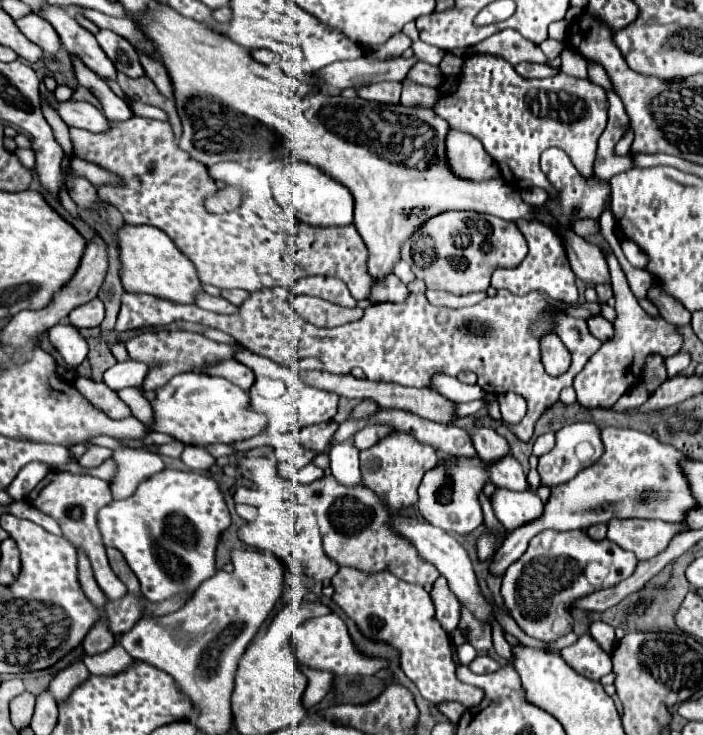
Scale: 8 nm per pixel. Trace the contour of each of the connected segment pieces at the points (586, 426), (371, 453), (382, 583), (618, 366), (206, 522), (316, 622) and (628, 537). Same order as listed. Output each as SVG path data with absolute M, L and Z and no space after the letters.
M579 421L579 423L565 425L563 429L557 431L557 445L553 447L553 451L539 457L537 471L541 475L541 485L545 485L549 489L557 487L557 485L565 483L569 477L575 477L583 467L595 463L601 455L603 455L603 443L599 437L599 427L595 423Z
M393 431L391 435L383 437L371 449L361 451L361 471L365 485L371 487L379 497L383 497L391 507L413 507L417 503L417 487L423 475L437 465L437 449L427 443L413 439L411 433Z
M339 569L331 579L335 589L333 601L355 621L367 639L387 643L399 651L399 665L403 673L417 685L421 695L431 703L459 701L467 709L479 705L483 689L461 683L457 679L457 665L453 661L453 643L435 619L429 593L421 585L397 579L391 573L365 575L353 569Z
M603 251L603 253L607 257L611 285L615 291L617 319L613 321L615 335L609 341L605 341L601 345L601 349L587 361L587 365L575 377L575 383L572 385L575 387L576 400L587 409L613 407L623 393L627 393L629 389L639 385L641 375L643 375L643 367L645 367L645 359L649 355L661 355L663 359L667 359L671 355L677 355L683 347L683 335L679 333L679 329L673 327L671 323L667 323L663 317L647 315L641 309L641 305L637 303L635 295L631 293L617 257L613 253L607 253L607 251Z
M163 469L161 473L141 481L131 497L105 505L99 511L97 521L105 547L115 547L123 553L127 565L141 583L143 597L147 597L149 601L163 601L167 597L173 597L175 593L197 591L197 587L205 579L217 573L215 549L221 533L229 527L229 511L223 493L213 477L177 469Z
M325 615L325 617L313 617L309 621L305 621L297 633L295 633L295 657L299 663L315 667L315 669L325 669L331 671L335 675L373 675L379 669L387 667L387 661L383 659L371 659L365 657L357 651L357 647L353 645L345 623L341 621L339 615Z
M611 519L607 523L607 539L633 551L641 561L661 553L669 539L681 531L685 531L685 525L657 519Z

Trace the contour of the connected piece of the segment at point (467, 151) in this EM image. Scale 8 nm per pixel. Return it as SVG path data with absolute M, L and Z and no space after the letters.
M451 129L445 139L445 157L453 173L461 179L489 181L499 177L497 163L493 163L481 141L469 133Z

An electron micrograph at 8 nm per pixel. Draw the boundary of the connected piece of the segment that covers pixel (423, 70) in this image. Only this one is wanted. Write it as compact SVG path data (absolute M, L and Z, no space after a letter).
M419 61L417 67L413 67L413 71L409 71L407 77L413 79L415 83L421 83L421 85L427 85L427 87L439 87L443 83L441 69L437 65L429 65L429 63L423 63L423 61Z

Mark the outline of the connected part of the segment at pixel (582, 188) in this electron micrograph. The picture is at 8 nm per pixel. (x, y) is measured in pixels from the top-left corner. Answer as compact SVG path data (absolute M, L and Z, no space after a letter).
M549 149L541 155L541 171L547 175L547 179L555 185L555 189L559 191L559 203L547 201L545 207L549 207L549 211L553 211L553 215L557 217L557 221L563 227L569 227L569 219L573 217L589 217L589 219L599 219L605 203L609 201L611 195L611 187L609 183L601 183L599 179L589 179L585 181L579 171L573 167L569 155L565 155L565 151L561 149Z

